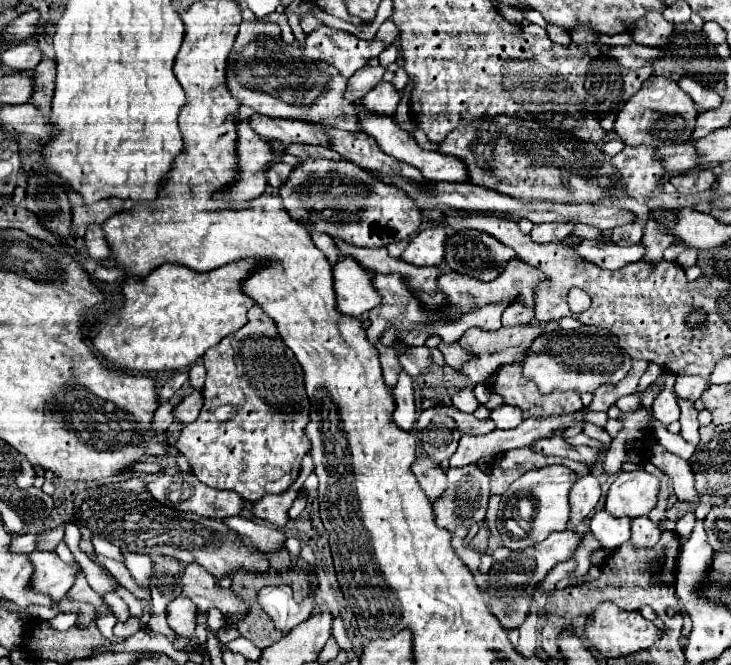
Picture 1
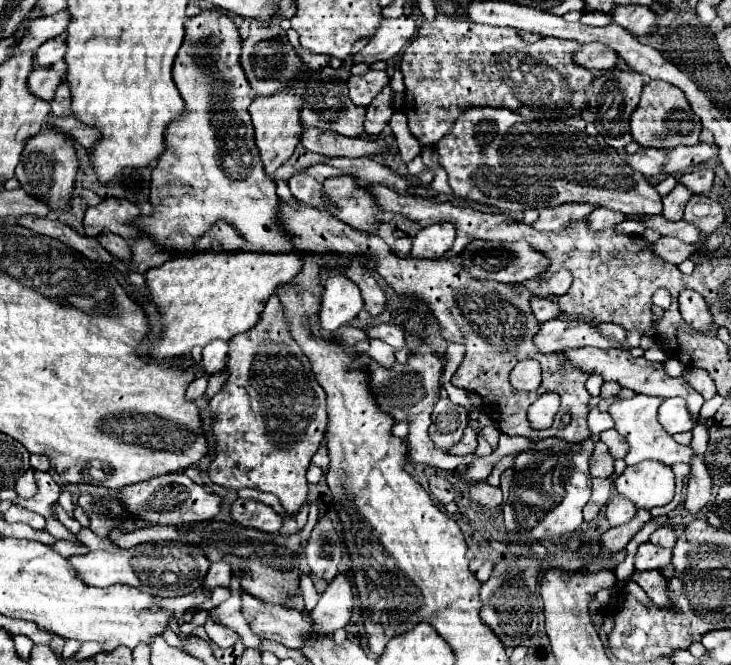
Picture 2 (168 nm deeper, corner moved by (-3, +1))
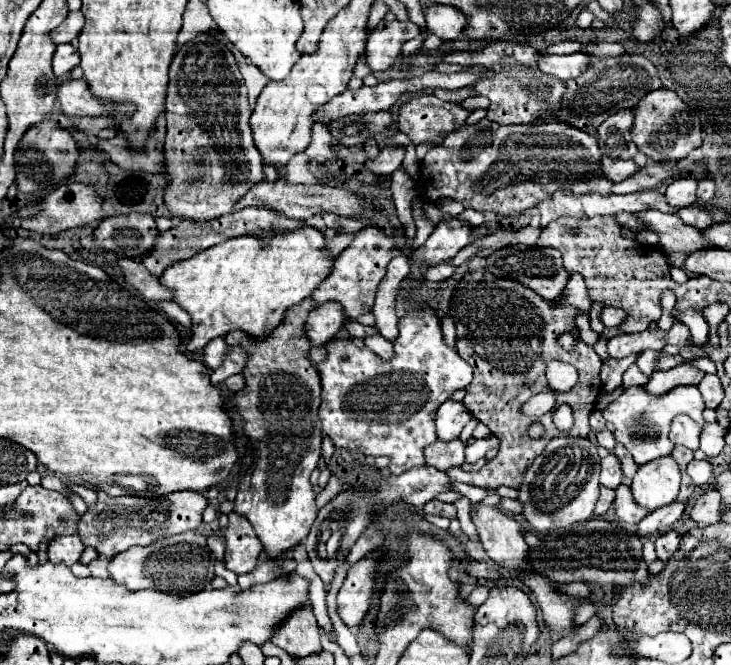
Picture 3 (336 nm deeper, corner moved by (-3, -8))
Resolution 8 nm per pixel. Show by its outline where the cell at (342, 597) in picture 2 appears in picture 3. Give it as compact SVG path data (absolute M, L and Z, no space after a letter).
M368 554L348 570L344 584L338 590L336 596L338 616L348 628L358 626L366 610L370 608L372 594L376 590L374 572L376 572L376 554Z

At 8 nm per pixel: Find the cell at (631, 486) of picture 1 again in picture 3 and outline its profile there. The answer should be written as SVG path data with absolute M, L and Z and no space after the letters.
M672 456L642 464L630 484L634 502L646 510L658 510L678 498L680 468Z

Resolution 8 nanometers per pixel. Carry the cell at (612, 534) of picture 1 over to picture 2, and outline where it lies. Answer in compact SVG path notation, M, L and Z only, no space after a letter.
M616 495L608 507L606 507L606 517L610 521L612 527L618 527L618 525L624 525L626 521L630 521L632 517L636 515L636 507L630 499L622 497L622 495Z

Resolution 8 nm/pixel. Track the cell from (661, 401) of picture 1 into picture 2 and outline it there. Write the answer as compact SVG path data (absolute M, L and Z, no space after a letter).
M664 399L664 403L660 405L660 413L658 419L662 423L662 427L674 435L674 433L686 433L692 431L696 427L696 421L692 419L688 405L684 399Z

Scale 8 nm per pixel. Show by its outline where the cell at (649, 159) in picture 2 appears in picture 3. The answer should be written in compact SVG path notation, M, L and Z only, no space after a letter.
M602 156L602 170L604 170L606 178L610 178L614 182L622 182L622 180L630 178L630 174L638 172L638 164L634 160L620 160L620 158Z

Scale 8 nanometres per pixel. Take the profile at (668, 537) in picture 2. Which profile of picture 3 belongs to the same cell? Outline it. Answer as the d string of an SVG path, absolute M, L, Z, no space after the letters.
M668 530L668 532L664 532L664 534L660 534L658 538L656 538L656 554L658 554L658 558L662 560L662 562L668 562L670 558L672 558L672 554L678 550L678 544L680 544L680 540L682 540L682 536L678 534L678 532L674 532L674 530Z

